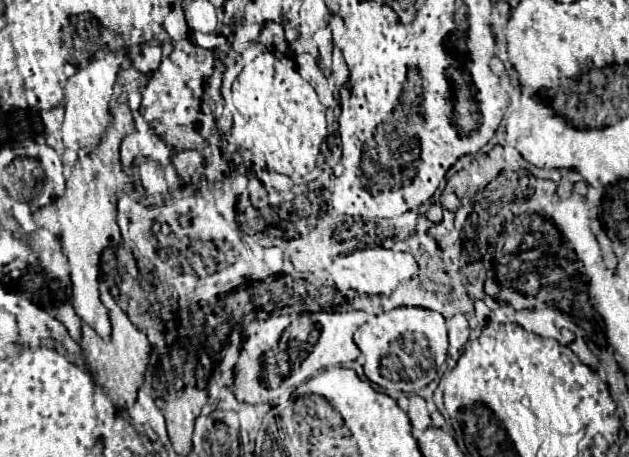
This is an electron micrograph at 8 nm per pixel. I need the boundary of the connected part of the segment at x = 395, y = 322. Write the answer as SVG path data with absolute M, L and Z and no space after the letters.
M399 307L399 309L393 309L389 313L381 313L377 317L371 317L353 335L353 343L363 357L365 377L373 385L379 387L379 363L383 363L383 359L387 359L387 355L391 355L391 351L395 351L395 347L399 347L399 339L403 339L403 335L423 335L423 339L441 337L439 329L445 331L445 339L447 339L445 317L439 315L437 311L427 311L427 309L421 309L421 307Z

